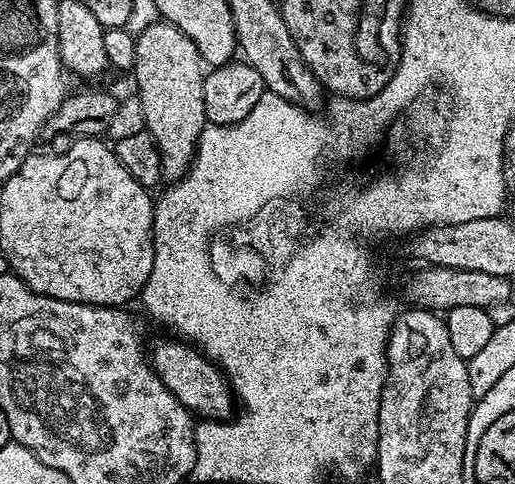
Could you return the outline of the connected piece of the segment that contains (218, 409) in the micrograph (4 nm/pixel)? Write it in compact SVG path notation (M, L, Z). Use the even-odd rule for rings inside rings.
M173 339L156 343L154 350L152 348L148 354L151 367L160 378L160 382L164 382L170 393L195 417L230 420L236 408L236 397L230 391L230 381L226 379L225 372L207 360L193 343Z

